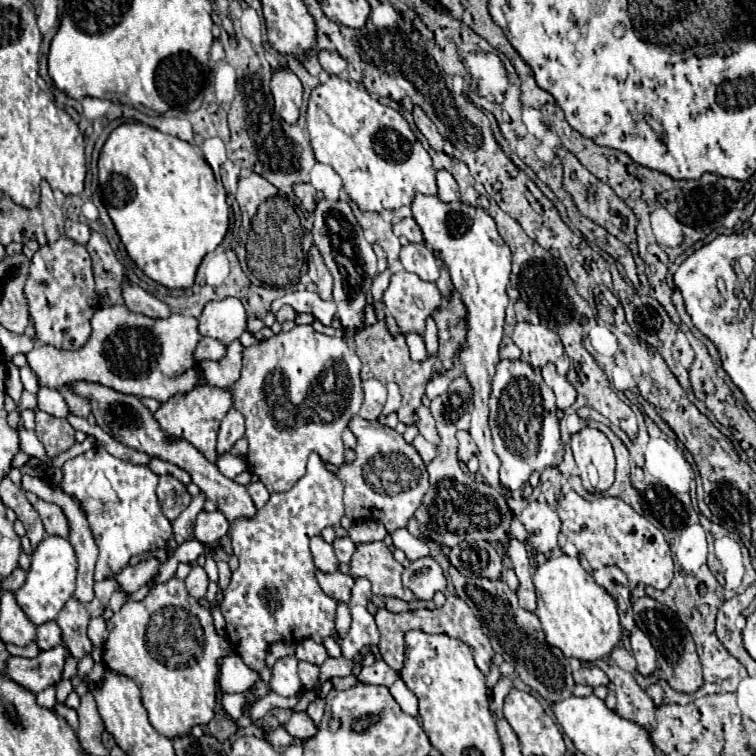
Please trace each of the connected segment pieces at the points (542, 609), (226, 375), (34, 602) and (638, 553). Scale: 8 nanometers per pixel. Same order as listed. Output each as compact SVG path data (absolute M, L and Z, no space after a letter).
M566 554L548 558L536 568L534 586L538 602L536 616L540 618L546 642L560 648L566 658L594 662L598 658L606 658L620 642L622 630L616 602L612 602L612 596L582 568L578 558L570 558Z
M240 340L228 344L228 354L222 360L202 360L200 362L200 378L204 384L220 386L220 388L230 388L234 382L240 378L242 370L242 344Z
M48 536L32 552L32 564L28 568L24 586L16 590L16 600L24 614L38 626L56 620L58 612L74 596L74 588L76 588L76 554L72 550L72 544L66 538Z
M570 490L558 502L558 516L562 522L562 532L578 548L578 552L586 556L594 570L604 566L618 566L630 584L654 586L658 590L668 588L674 576L674 562L662 532L644 516L636 514L622 498L600 494L592 500L586 500Z

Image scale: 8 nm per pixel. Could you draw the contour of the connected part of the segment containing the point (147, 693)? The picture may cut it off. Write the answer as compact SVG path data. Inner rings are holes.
M172 578L166 584L152 588L144 600L124 604L116 614L112 614L106 624L110 636L104 644L104 662L110 670L134 678L142 692L142 704L150 714L150 724L160 734L164 734L166 738L176 738L188 734L192 726L208 724L212 720L216 706L216 678L220 672L220 660L232 654L234 648L226 638L216 634L210 612L186 592L182 580ZM148 650L158 650L158 660Z

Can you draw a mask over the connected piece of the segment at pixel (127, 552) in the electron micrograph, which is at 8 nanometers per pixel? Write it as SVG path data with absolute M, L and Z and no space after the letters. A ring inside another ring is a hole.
M94 446L88 452L66 460L62 466L62 490L76 496L80 502L100 550L96 580L122 572L132 556L162 548L168 542L172 524L162 514L156 486L158 476L148 466L136 466L114 458L102 446Z

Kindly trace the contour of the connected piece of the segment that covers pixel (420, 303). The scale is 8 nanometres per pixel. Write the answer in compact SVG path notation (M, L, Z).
M396 272L384 292L384 304L396 318L402 332L424 334L426 318L442 304L442 296L432 282L420 280L410 272Z

